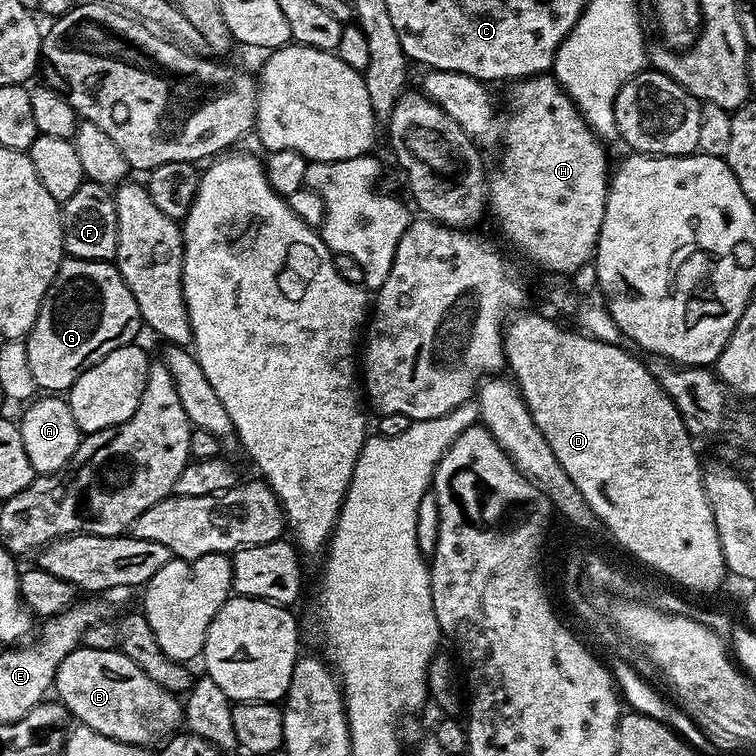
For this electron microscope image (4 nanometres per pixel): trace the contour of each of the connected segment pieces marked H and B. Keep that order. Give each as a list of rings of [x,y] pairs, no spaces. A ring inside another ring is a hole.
[[[551,74],[529,76],[527,80],[517,80],[509,83],[508,88],[508,125],[504,128],[504,157],[500,160],[500,169],[487,177],[488,194],[487,207],[496,215],[500,223],[500,232],[521,252],[529,256],[540,268],[548,272],[566,272],[573,274],[583,263],[591,261],[596,251],[596,243],[602,230],[602,218],[606,214],[606,198],[608,197],[608,182],[610,179],[610,164],[608,168],[608,152],[605,141],[593,132],[592,127],[582,118],[576,103],[564,93],[564,87]]]
[[[78,647],[62,662],[56,671],[54,692],[59,703],[68,709],[69,717],[79,722],[83,727],[94,730],[98,734],[106,734],[106,738],[114,738],[118,742],[133,744],[139,748],[151,749],[153,746],[163,744],[169,737],[175,736],[184,719],[184,710],[177,693],[168,692],[158,682],[146,678],[126,654],[116,648],[110,650],[90,650]]]

